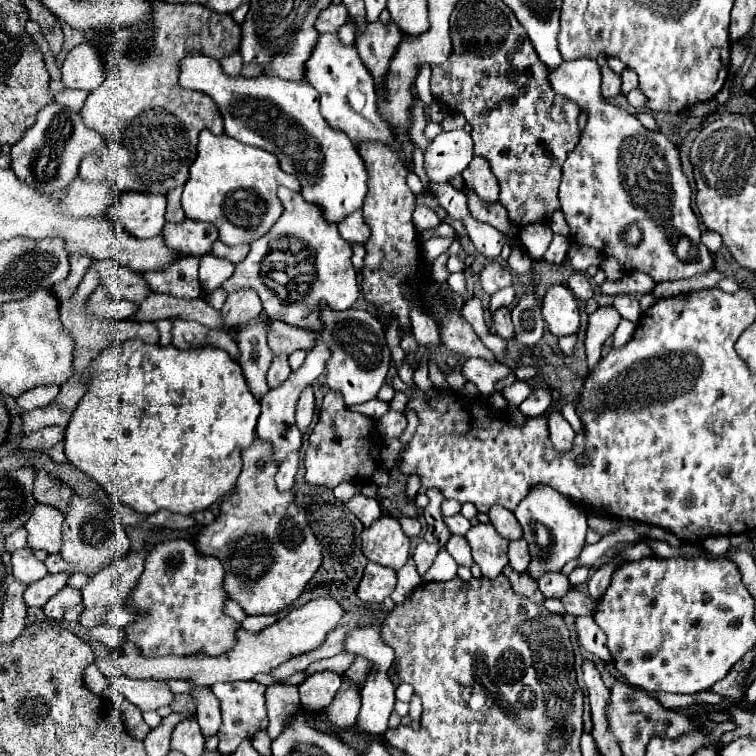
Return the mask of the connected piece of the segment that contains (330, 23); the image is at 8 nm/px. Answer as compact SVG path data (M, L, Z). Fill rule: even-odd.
M330 4L328 8L326 8L326 12L322 12L320 16L318 16L318 24L316 24L316 28L318 28L318 32L332 32L332 34L336 34L338 32L338 28L344 24L348 20L348 10L346 10L346 6L344 4Z

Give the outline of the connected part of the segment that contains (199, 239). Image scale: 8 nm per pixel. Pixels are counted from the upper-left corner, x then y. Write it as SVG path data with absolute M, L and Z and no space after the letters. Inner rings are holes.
M184 220L178 224L166 224L166 244L178 248L178 252L188 256L204 256L212 250L212 244L218 240L218 228L210 222Z

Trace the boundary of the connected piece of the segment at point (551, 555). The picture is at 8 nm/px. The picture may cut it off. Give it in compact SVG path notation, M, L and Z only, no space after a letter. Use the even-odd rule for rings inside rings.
M538 484L530 490L526 500L522 500L518 504L514 514L516 514L516 518L524 530L524 540L530 546L532 562L530 562L528 574L532 578L540 578L546 572L560 572L568 560L572 560L580 554L580 548L584 546L584 538L586 538L586 516L582 512L582 508L578 504L574 504L568 496L560 496L550 486ZM538 526L548 528L548 534L550 534L548 540L536 538Z

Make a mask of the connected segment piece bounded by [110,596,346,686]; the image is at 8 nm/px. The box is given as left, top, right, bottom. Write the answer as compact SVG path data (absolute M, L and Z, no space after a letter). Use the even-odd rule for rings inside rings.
M324 596L310 600L306 606L296 608L288 612L284 618L280 618L276 624L264 628L258 634L250 634L246 630L238 630L238 644L234 646L234 652L208 658L208 656L186 656L186 658L176 658L176 656L166 656L166 658L142 658L138 656L138 648L134 644L126 642L124 644L124 654L110 654L110 664L118 670L118 674L126 674L130 678L190 678L198 684L212 686L216 682L236 682L236 680L250 680L256 674L268 674L274 670L278 664L304 654L308 650L318 648L324 642L324 636L338 626L338 622L344 618L346 610L336 598Z

